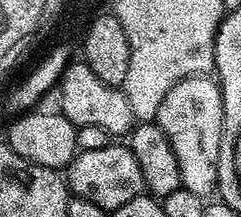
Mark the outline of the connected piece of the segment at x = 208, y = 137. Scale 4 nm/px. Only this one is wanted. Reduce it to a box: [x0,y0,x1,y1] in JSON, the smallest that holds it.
[157,75,222,198]

